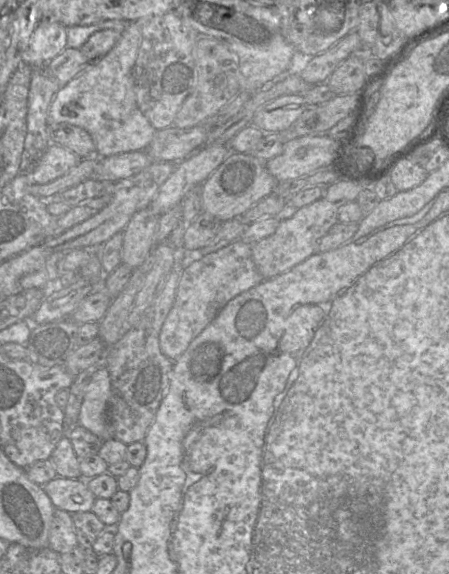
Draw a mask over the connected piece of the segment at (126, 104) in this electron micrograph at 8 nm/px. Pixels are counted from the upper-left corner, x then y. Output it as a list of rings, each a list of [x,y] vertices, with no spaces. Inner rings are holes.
[[[146,19],[128,23],[114,47],[106,55],[91,61],[82,72],[61,87],[49,106],[48,124],[69,123],[85,129],[93,138],[96,152],[101,157],[146,150],[156,133],[156,129],[139,109],[134,90],[133,67],[142,41],[143,21]]]

